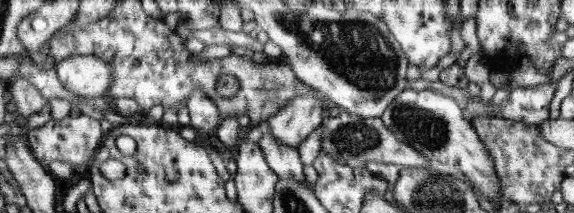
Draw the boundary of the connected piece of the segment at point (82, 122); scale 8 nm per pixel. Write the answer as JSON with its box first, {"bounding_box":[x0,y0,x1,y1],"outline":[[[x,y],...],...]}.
{"bounding_box":[26,116,104,166],"outline":[[[68,116],[61,120],[52,118],[44,126],[29,131],[26,138],[34,157],[44,166],[52,162],[68,162],[74,166],[86,165],[97,154],[103,140],[104,132],[100,128],[100,121],[88,116]]]}

